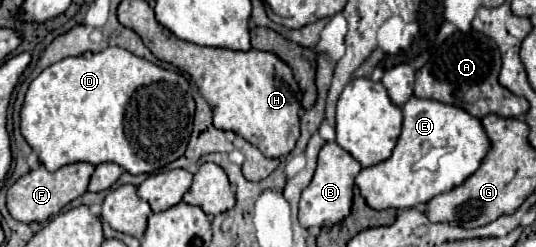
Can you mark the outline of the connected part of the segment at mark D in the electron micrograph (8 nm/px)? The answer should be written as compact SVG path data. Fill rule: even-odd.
M108 47L102 53L66 57L44 69L28 87L20 113L20 131L48 171L86 161L92 165L116 163L132 175L142 175L154 173L184 155L192 119L194 99L188 81L180 73L162 69L122 47Z

